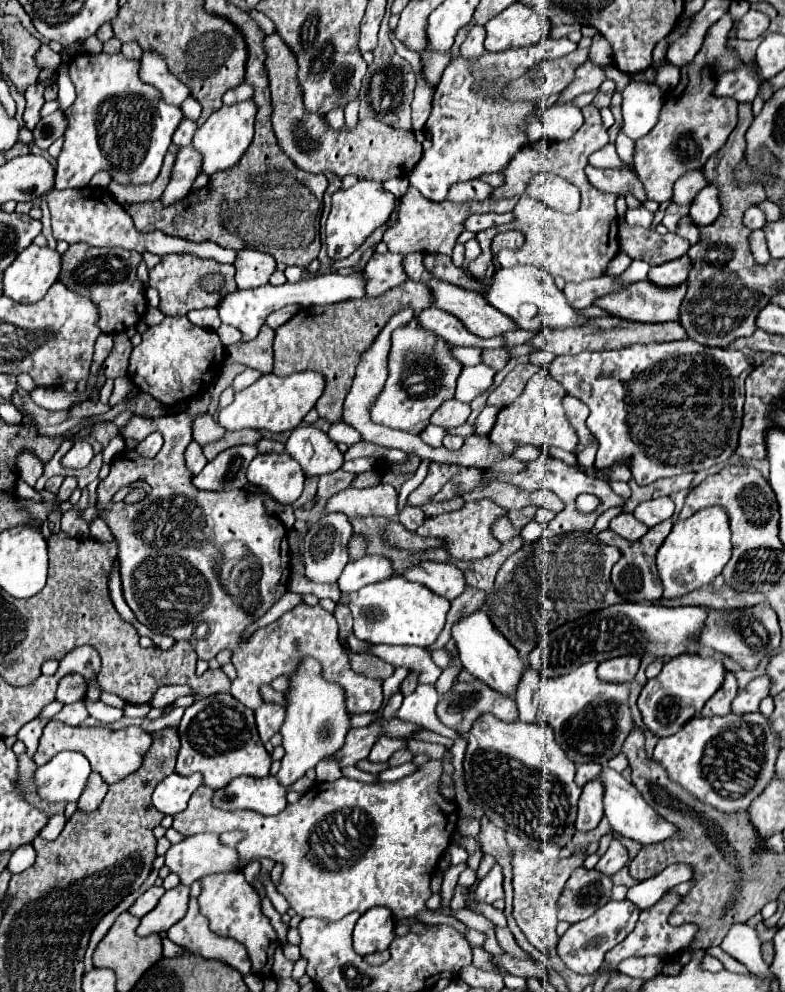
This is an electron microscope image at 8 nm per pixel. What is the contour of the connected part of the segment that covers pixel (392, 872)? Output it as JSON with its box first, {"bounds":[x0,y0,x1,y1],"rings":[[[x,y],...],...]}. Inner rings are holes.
{"bounds":[172,759,458,923],"rings":[[[430,759],[428,763],[418,765],[412,775],[406,775],[398,781],[362,783],[340,777],[332,783],[314,783],[312,789],[306,791],[300,801],[288,805],[274,817],[260,815],[254,811],[216,809],[210,803],[214,789],[200,785],[194,791],[190,805],[178,815],[174,815],[172,827],[184,835],[244,829],[248,837],[238,845],[242,863],[250,863],[250,859],[254,857],[270,857],[274,861],[284,863],[284,873],[278,891],[288,899],[290,907],[300,917],[320,917],[336,923],[352,911],[366,913],[368,909],[378,905],[388,907],[396,917],[414,917],[422,911],[428,911],[426,901],[432,895],[432,873],[438,867],[440,855],[448,849],[458,821],[456,803],[440,793],[440,777],[442,761]]]}

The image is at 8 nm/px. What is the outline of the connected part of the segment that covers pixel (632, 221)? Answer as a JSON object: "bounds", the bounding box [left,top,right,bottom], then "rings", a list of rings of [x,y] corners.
{"bounds":[626,207,652,229],"rings":[[[638,207],[638,209],[628,209],[626,211],[626,221],[630,227],[646,227],[650,229],[652,225],[652,213],[644,207]]]}

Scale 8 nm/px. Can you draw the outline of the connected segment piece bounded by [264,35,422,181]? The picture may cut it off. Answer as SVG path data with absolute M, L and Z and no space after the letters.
M268 35L264 41L264 51L268 57L268 73L270 73L270 91L272 91L272 125L276 139L282 151L300 167L310 173L332 171L338 177L354 173L362 179L386 181L392 177L406 177L414 167L408 161L416 161L422 157L422 145L414 139L412 131L394 129L378 119L364 119L352 131L332 131L324 117L308 115L302 105L302 89L298 85L298 65L290 49L278 35Z

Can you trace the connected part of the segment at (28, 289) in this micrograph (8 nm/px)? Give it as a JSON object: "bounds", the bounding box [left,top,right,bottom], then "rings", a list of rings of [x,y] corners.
{"bounds":[4,245,60,303],"rings":[[[30,245],[4,271],[4,295],[18,303],[40,301],[60,273],[60,253]]]}

